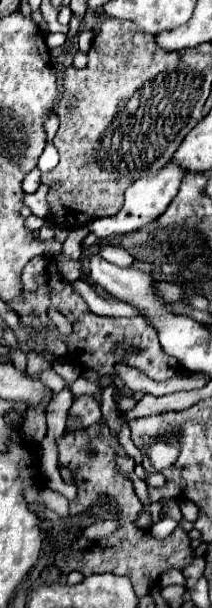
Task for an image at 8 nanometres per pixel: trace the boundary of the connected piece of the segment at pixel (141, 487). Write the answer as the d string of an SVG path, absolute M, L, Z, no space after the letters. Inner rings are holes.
M135 473L131 475L131 480L133 481L136 495L146 506L149 503L147 485L143 480L138 478Z

